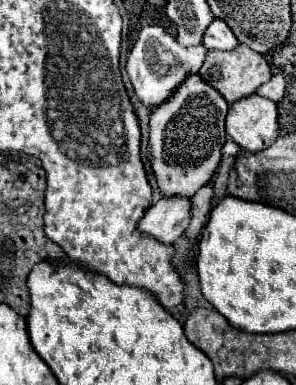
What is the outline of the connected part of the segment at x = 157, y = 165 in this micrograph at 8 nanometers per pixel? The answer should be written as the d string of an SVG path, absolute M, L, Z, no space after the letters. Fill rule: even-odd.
M198 74L188 76L170 100L152 110L148 154L152 158L150 164L162 196L192 198L214 178L222 160L222 146L226 142L226 112L226 100Z

